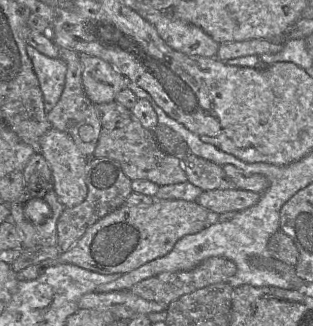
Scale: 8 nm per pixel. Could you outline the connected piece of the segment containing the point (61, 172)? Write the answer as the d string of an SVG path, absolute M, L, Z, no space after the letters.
M51 127L40 138L38 151L50 167L53 190L62 205L72 208L83 202L89 158L79 151L71 136Z

